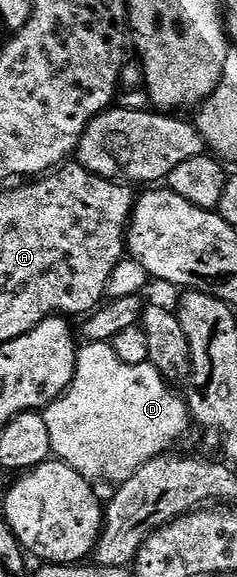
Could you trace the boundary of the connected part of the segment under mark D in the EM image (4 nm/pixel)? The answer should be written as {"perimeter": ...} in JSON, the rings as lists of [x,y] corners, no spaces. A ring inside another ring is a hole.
{"perimeter":[[[86,341],[79,348],[72,383],[44,410],[48,436],[52,438],[51,454],[91,483],[128,480],[144,463],[173,450],[170,448],[185,435],[186,428],[191,428],[192,418],[185,400],[170,389],[171,382],[149,361],[124,363],[111,342]]]}

